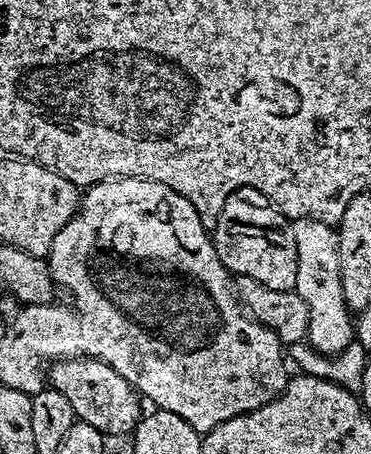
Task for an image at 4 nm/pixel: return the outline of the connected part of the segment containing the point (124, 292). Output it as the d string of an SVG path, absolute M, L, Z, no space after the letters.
M120 176L117 178L104 178L99 184L89 185L85 189L84 195L80 200L80 207L75 212L73 218L64 226L64 230L60 230L60 234L56 234L56 238L52 242L50 247L50 255L48 257L48 263L50 272L54 278L54 283L59 289L67 288L70 291L73 307L77 309L79 314L86 312L86 320L94 320L94 332L82 332L82 336L86 336L86 356L94 357L107 363L108 366L112 367L113 370L119 372L130 384L133 384L139 393L145 399L150 399L155 409L163 412L171 412L172 414L180 414L180 418L184 418L184 422L188 422L195 430L200 434L211 432L216 426L220 426L224 422L228 422L232 418L237 416L243 416L248 414L252 410L260 410L260 406L264 406L268 402L272 402L277 396L281 396L286 391L288 383L288 375L286 376L286 364L288 368L288 360L284 355L284 345L279 338L278 333L273 332L271 328L266 328L265 325L261 324L259 320L254 319L253 316L249 315L245 308L238 303L238 297L232 287L232 276L231 273L226 271L226 267L220 262L220 258L216 254L214 249L214 241L211 233L206 227L200 222L200 214L196 210L196 206L192 206L192 202L188 202L188 198L184 198L180 194L176 194L176 190L172 190L168 186L164 186L160 182L152 182L151 180L141 180L138 176Z

